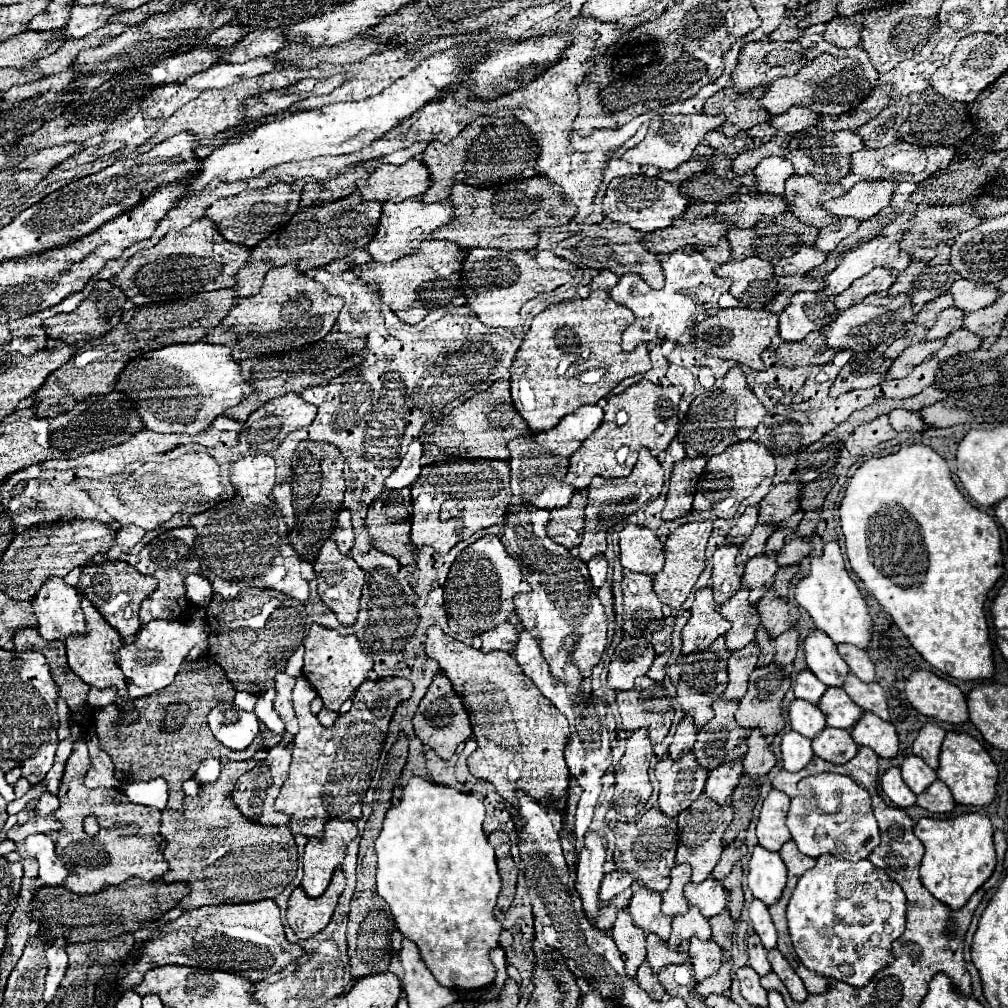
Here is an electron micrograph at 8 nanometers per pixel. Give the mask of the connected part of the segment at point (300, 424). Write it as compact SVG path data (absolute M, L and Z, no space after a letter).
M288 392L284 396L278 396L278 398L272 398L268 404L262 404L242 426L240 430L240 446L238 446L238 452L246 450L246 448L258 448L258 450L274 450L278 448L278 444L286 438L286 434L290 434L292 430L298 430L298 428L304 428L308 426L314 418L316 418L316 406L306 402L300 394L294 394L294 392Z

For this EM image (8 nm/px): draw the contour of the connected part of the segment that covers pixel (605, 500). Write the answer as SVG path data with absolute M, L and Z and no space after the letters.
M642 448L638 462L628 478L594 476L588 486L588 500L596 506L616 506L616 502L632 502L632 506L648 506L664 486L664 468L652 450Z

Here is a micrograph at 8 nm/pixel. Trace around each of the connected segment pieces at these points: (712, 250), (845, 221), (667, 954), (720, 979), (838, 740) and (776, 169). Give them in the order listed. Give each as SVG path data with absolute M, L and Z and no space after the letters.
M722 236L720 238L720 244L718 246L696 246L698 252L706 258L706 260L712 260L716 264L722 264L726 260L730 260L730 250L728 250L728 242L726 238Z
M840 218L836 224L830 224L826 228L820 228L818 236L816 236L816 242L814 242L814 248L816 250L822 250L822 252L830 252L836 248L836 244L846 238L848 234L852 234L856 228L858 228L858 220L854 218Z
M656 934L646 936L646 952L648 952L648 964L654 974L658 974L664 966L680 964L686 962L688 958L688 952L670 950L666 942L660 942L660 938L656 938Z
M724 962L714 976L706 978L704 982L700 982L700 984L696 986L696 992L700 992L702 998L706 998L706 996L712 994L712 992L716 992L716 994L726 994L728 988L730 988L730 982L732 982L732 978L730 978L730 968L732 968L732 964Z
M824 726L822 732L812 740L812 750L816 756L828 762L844 764L858 752L858 746L848 730Z
M770 156L762 158L758 166L754 168L754 184L758 192L768 194L782 194L784 192L784 180L792 176L792 164L782 156Z

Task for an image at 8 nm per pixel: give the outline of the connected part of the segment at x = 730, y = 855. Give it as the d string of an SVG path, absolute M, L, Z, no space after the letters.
M734 840L732 844L728 844L728 846L724 848L722 858L720 858L720 862L716 864L716 868L712 870L710 876L712 876L714 880L724 880L724 878L728 876L728 872L732 870L732 866L734 866L738 860L742 860L746 854L748 854L746 844L744 844L742 840Z

